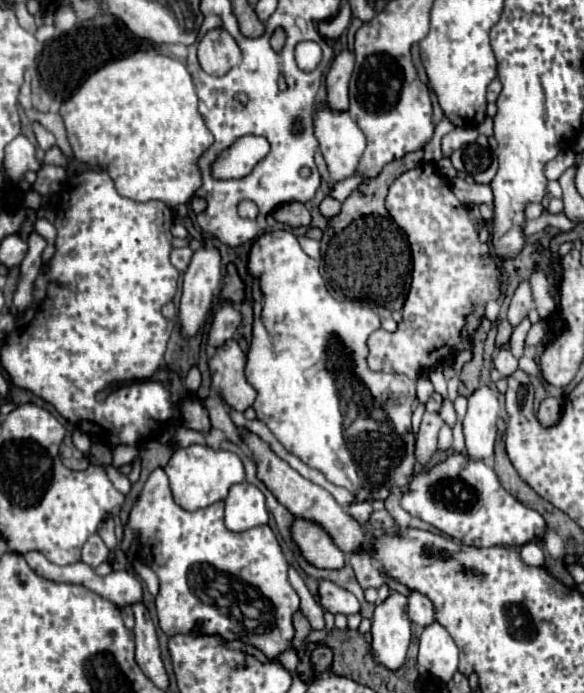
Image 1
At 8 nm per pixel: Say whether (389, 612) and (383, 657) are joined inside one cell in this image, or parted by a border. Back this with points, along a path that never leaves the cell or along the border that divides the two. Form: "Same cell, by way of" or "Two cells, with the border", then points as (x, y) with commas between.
Same cell, by way of (389, 641)

